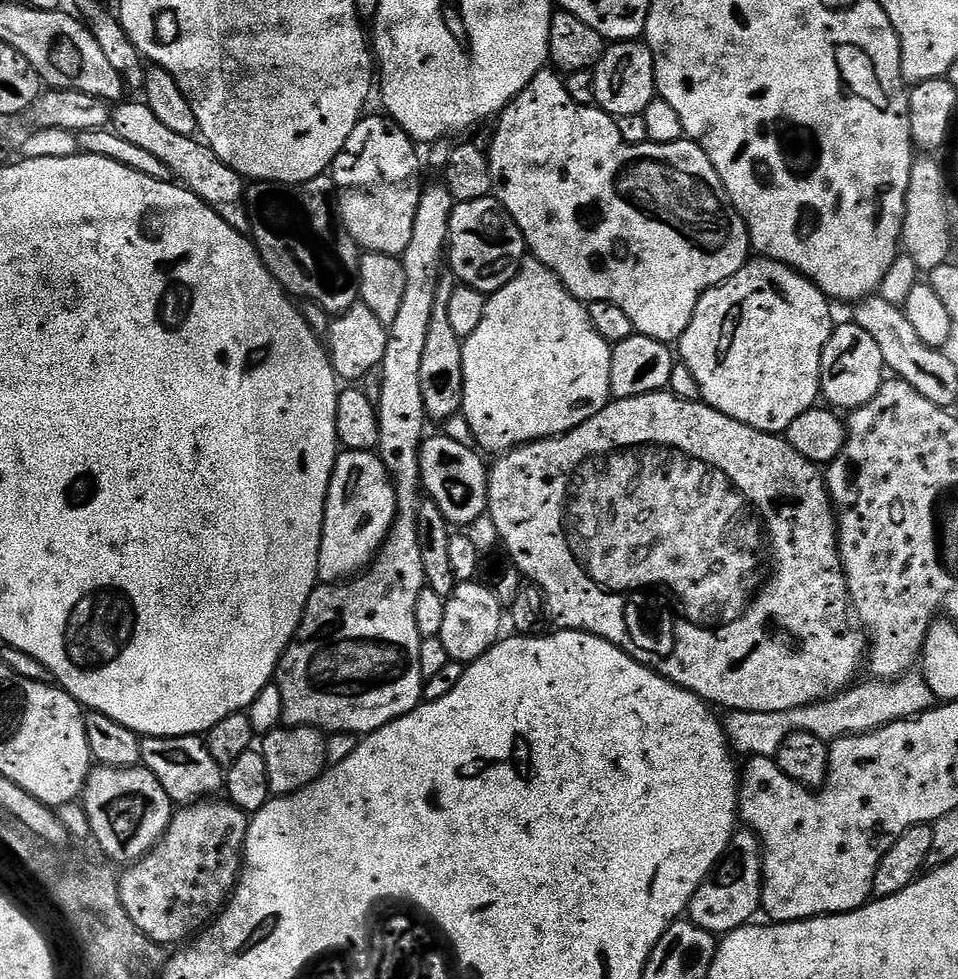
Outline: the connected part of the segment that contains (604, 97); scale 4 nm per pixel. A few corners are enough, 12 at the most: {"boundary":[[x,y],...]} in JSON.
{"boundary":[[643,39],[609,43],[592,77],[613,118],[642,116],[658,96]]}

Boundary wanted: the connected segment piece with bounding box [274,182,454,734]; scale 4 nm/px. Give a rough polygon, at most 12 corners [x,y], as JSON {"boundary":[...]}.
{"boundary":[[423,189],[378,369],[396,517],[310,594],[283,723],[376,732],[422,702],[422,353],[454,201]]}

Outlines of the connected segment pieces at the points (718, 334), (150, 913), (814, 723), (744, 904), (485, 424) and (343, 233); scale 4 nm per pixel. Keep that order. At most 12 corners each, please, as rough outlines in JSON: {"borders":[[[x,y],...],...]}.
{"borders":[[[752,258],[678,356],[703,403],[784,434],[821,399],[827,294]],[[173,811],[118,876],[142,934],[180,946],[224,911],[249,813]],[[916,670],[785,712],[729,711],[741,757],[775,758],[795,732],[826,742],[937,703]],[[737,831],[687,919],[727,934],[761,911],[764,854]],[[541,260],[462,343],[481,453],[610,402],[612,345]],[[331,175],[247,185],[250,239],[285,292],[360,300]]]}

